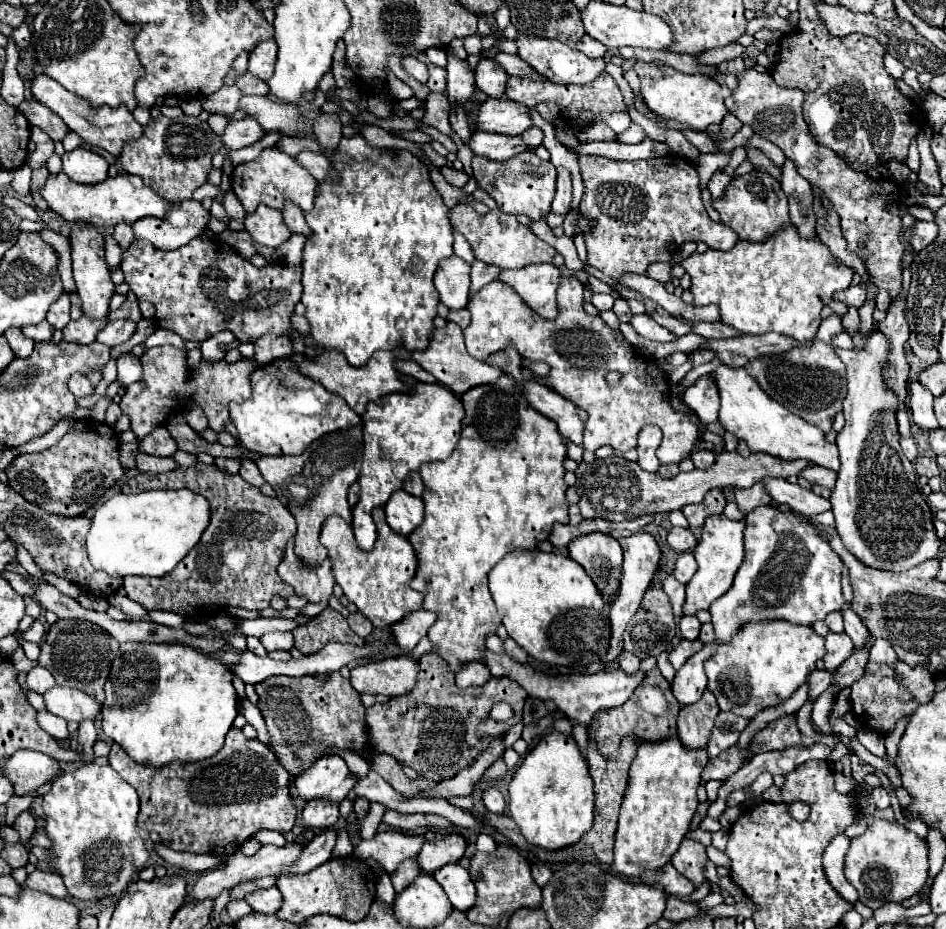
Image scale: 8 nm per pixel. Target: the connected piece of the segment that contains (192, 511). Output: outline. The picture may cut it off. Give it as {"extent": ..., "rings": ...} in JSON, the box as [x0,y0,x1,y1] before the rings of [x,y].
{"extent":[85,491,209,577],"rings":[[[143,491],[139,495],[113,495],[95,509],[91,529],[85,537],[87,555],[97,571],[105,571],[111,577],[127,575],[149,575],[163,577],[175,569],[175,565],[197,545],[201,533],[209,525],[209,503],[205,497],[189,491]]]}

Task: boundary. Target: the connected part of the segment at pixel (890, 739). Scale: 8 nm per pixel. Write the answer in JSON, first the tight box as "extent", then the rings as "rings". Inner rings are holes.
{"extent":[885,715,911,762],"rings":[[[907,715],[907,717],[904,717],[903,719],[899,720],[899,723],[897,723],[895,729],[889,733],[889,735],[886,735],[885,738],[885,746],[887,750],[887,756],[890,760],[890,762],[894,762],[897,752],[898,752],[898,744],[900,742],[900,739],[906,729],[906,726],[909,723],[911,715]]]}

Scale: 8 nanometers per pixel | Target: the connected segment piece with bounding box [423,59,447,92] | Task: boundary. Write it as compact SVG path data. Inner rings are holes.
M423 59L427 65L429 65L429 81L431 83L427 83L427 87L431 89L431 92L444 92L445 91L445 68L437 67L437 65L431 65L427 59Z

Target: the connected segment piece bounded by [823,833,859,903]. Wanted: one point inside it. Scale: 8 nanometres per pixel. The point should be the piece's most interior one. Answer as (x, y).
(834, 859)

